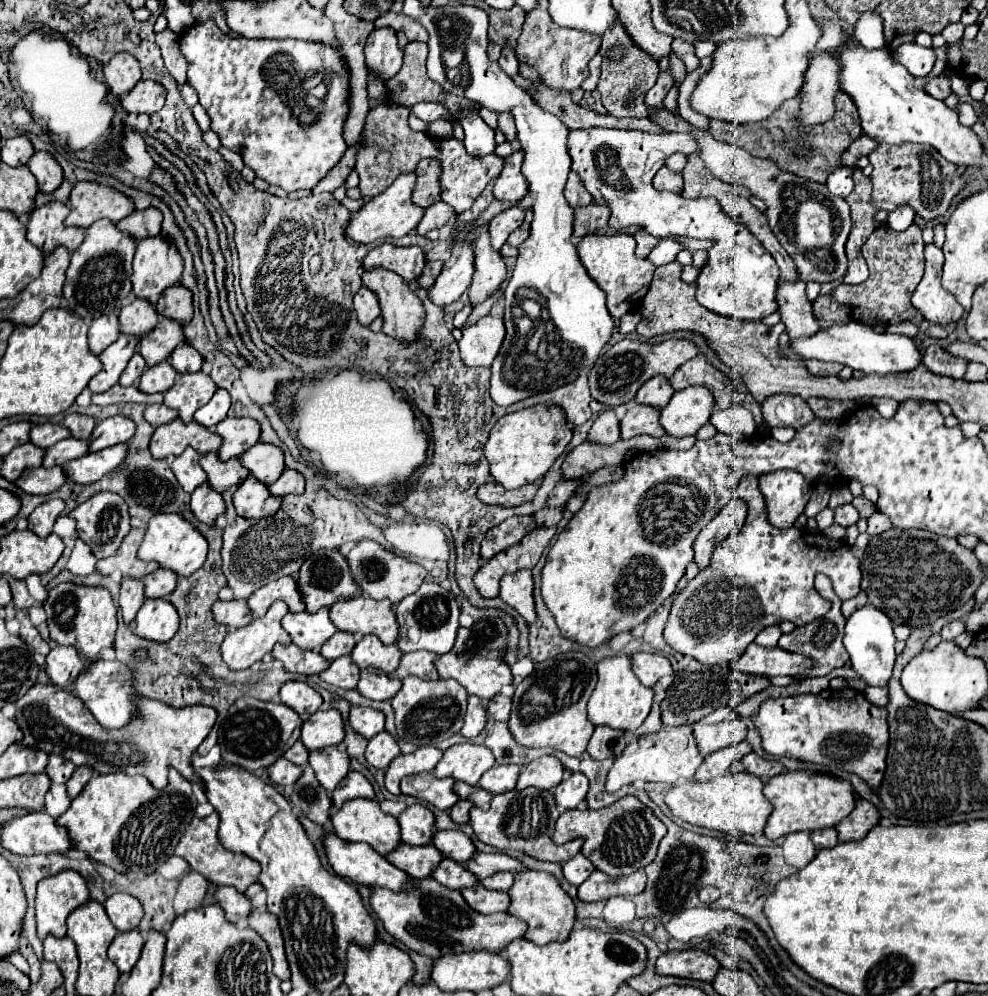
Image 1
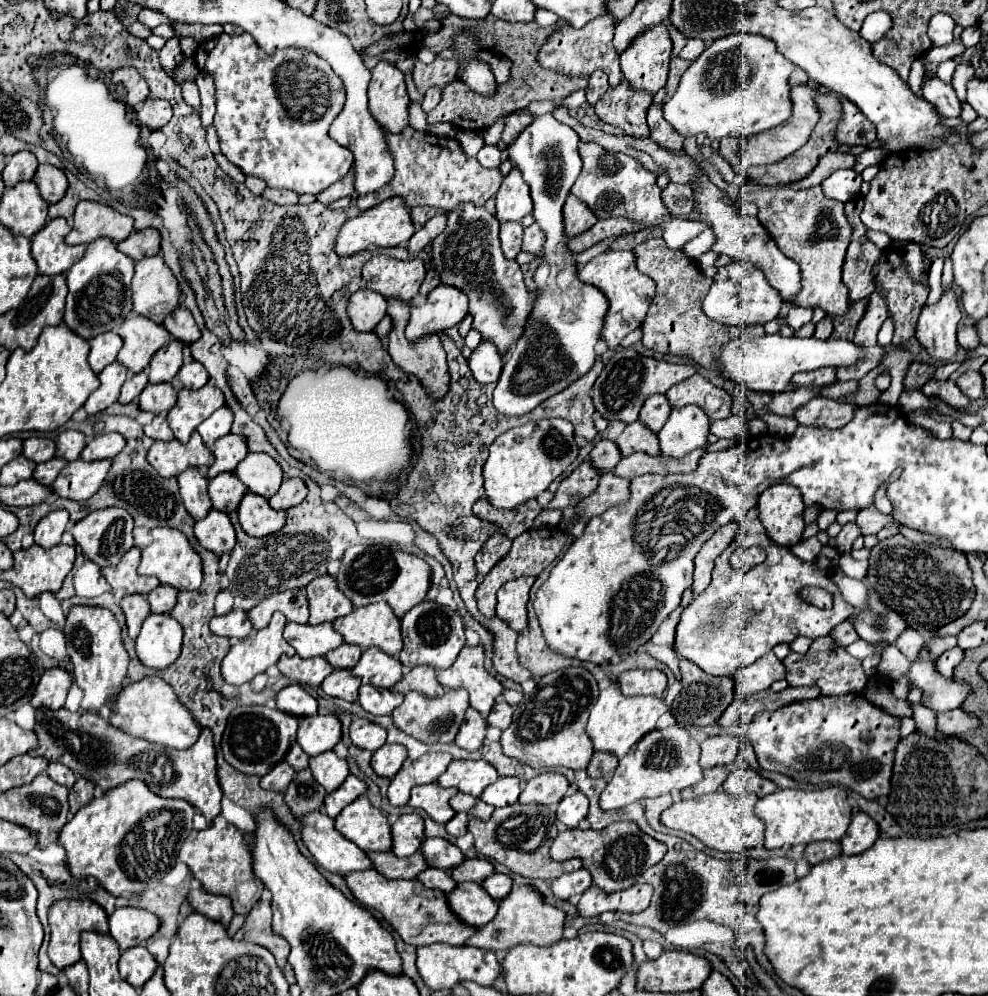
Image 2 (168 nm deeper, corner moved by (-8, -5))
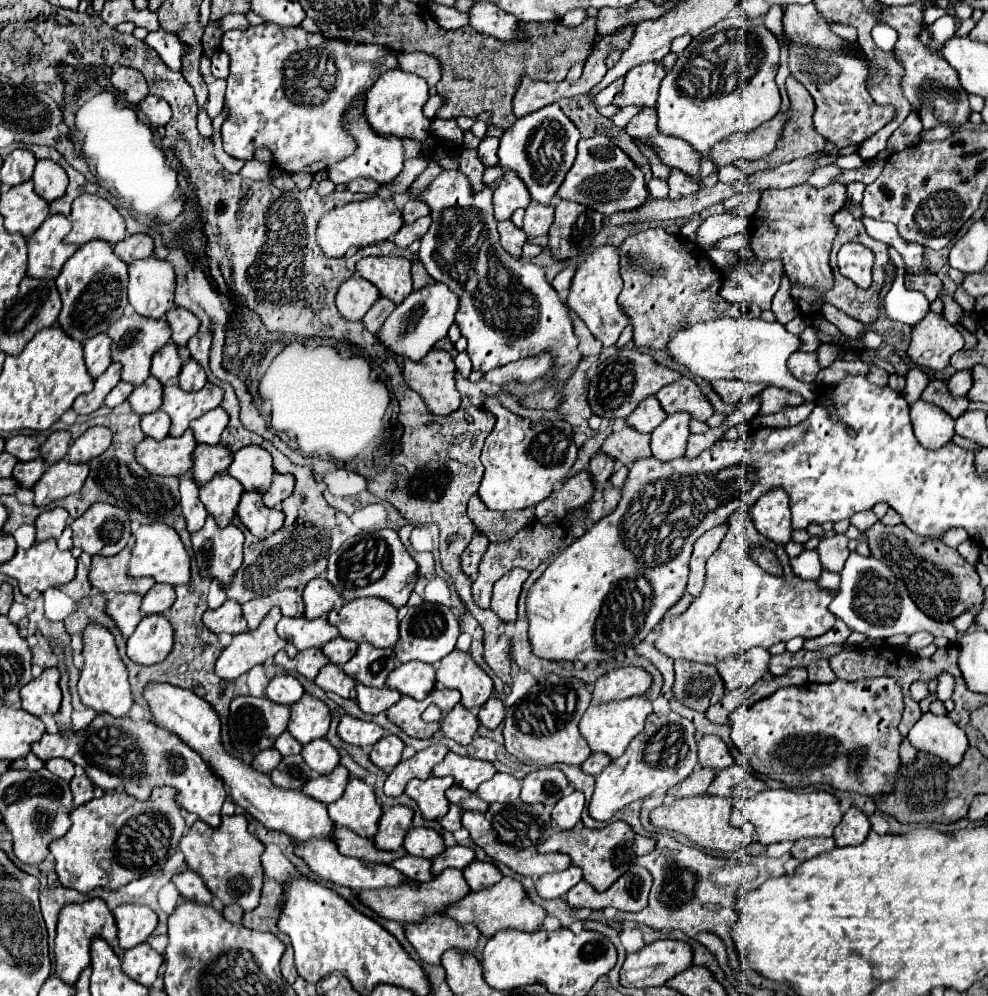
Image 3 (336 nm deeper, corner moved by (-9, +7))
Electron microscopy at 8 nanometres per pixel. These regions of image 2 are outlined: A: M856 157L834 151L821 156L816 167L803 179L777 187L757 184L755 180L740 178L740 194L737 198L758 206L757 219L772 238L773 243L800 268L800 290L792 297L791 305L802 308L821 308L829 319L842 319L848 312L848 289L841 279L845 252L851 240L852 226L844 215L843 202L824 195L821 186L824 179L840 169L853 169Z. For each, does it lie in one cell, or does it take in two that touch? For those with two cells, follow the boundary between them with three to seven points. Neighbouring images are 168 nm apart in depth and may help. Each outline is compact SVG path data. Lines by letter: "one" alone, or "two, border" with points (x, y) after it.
A: two, border (819, 185), (806, 188), (786, 186)

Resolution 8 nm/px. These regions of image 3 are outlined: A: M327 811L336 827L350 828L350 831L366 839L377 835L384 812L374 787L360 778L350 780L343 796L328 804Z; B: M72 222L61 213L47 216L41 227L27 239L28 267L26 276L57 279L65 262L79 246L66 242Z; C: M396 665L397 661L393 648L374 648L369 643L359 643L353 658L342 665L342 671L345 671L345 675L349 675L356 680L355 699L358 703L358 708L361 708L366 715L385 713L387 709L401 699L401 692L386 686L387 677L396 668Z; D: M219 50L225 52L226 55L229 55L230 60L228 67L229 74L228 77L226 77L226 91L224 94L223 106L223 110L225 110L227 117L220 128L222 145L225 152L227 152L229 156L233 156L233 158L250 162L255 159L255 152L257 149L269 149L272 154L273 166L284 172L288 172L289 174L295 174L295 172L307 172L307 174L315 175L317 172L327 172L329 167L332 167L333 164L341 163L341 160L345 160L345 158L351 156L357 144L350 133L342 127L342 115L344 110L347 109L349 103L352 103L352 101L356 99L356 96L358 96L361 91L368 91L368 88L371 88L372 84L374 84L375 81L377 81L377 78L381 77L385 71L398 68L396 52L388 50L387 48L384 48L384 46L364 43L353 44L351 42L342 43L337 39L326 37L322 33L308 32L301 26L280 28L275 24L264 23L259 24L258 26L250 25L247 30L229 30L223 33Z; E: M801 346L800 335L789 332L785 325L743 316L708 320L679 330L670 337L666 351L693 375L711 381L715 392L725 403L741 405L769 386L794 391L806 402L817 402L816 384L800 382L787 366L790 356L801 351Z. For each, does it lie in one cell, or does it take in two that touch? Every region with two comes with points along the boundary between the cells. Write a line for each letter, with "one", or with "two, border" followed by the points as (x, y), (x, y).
A: one
B: one
C: two, border (356, 683), (364, 683), (373, 687), (383, 687), (385, 684)
D: one
E: two, border (711, 381), (720, 378), (733, 378), (761, 383), (764, 386)

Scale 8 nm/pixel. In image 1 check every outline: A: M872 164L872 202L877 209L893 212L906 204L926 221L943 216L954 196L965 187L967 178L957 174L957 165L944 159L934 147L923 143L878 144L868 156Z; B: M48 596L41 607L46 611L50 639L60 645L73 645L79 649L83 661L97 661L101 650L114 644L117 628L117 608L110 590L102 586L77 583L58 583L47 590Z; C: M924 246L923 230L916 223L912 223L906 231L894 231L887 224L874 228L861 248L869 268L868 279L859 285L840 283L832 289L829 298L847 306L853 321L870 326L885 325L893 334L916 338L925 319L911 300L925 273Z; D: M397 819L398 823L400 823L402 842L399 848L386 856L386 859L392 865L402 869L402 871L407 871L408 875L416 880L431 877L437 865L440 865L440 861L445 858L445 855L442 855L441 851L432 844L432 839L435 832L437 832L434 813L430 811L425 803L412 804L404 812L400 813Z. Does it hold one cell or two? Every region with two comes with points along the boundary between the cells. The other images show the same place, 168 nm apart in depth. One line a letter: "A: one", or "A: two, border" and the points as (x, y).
A: one
B: one
C: two, border (919, 325), (910, 320), (903, 320), (887, 326)
D: two, border (402, 842), (415, 845), (428, 842), (431, 844)

